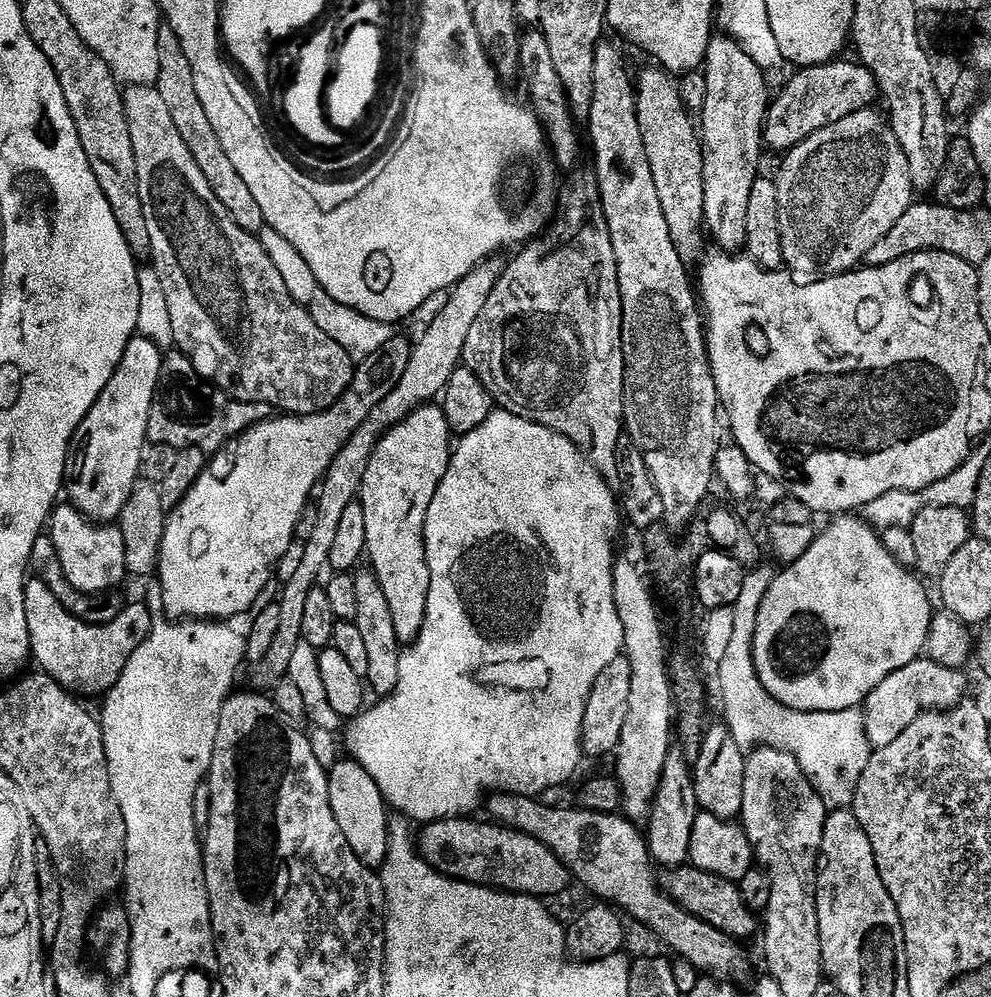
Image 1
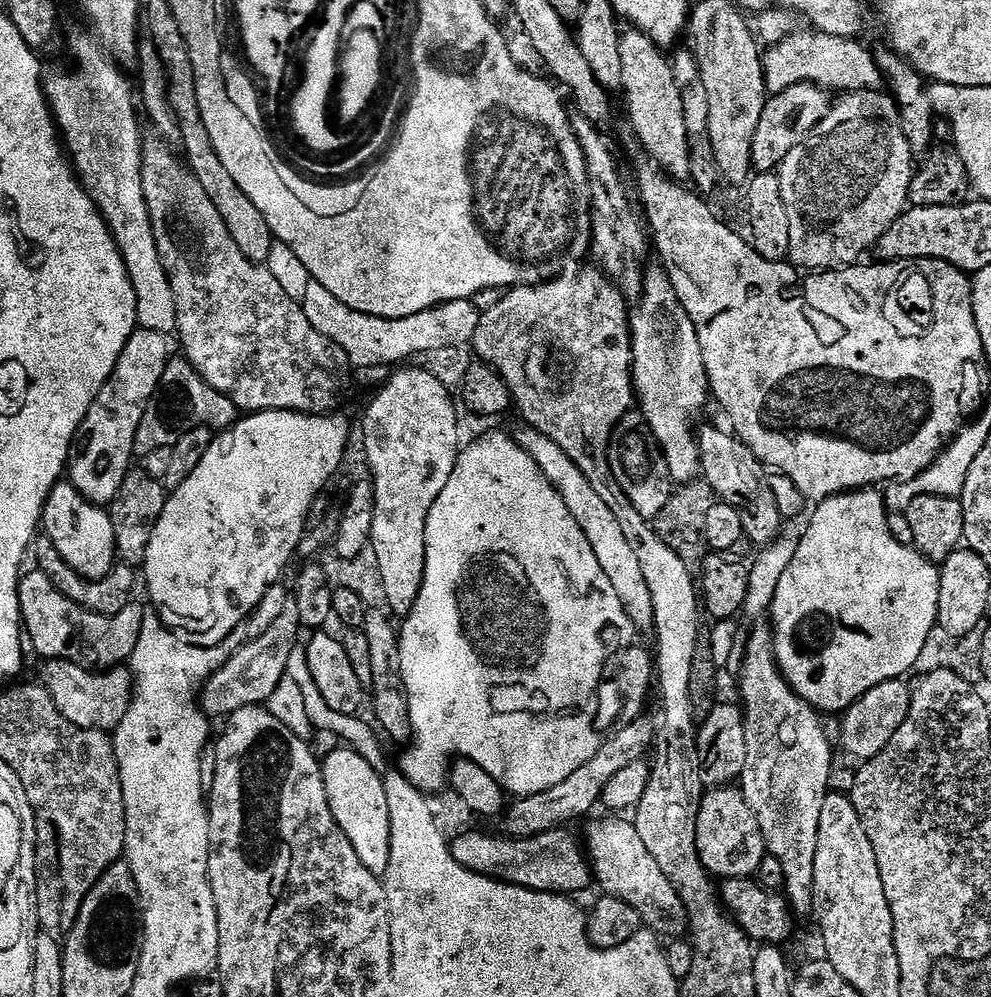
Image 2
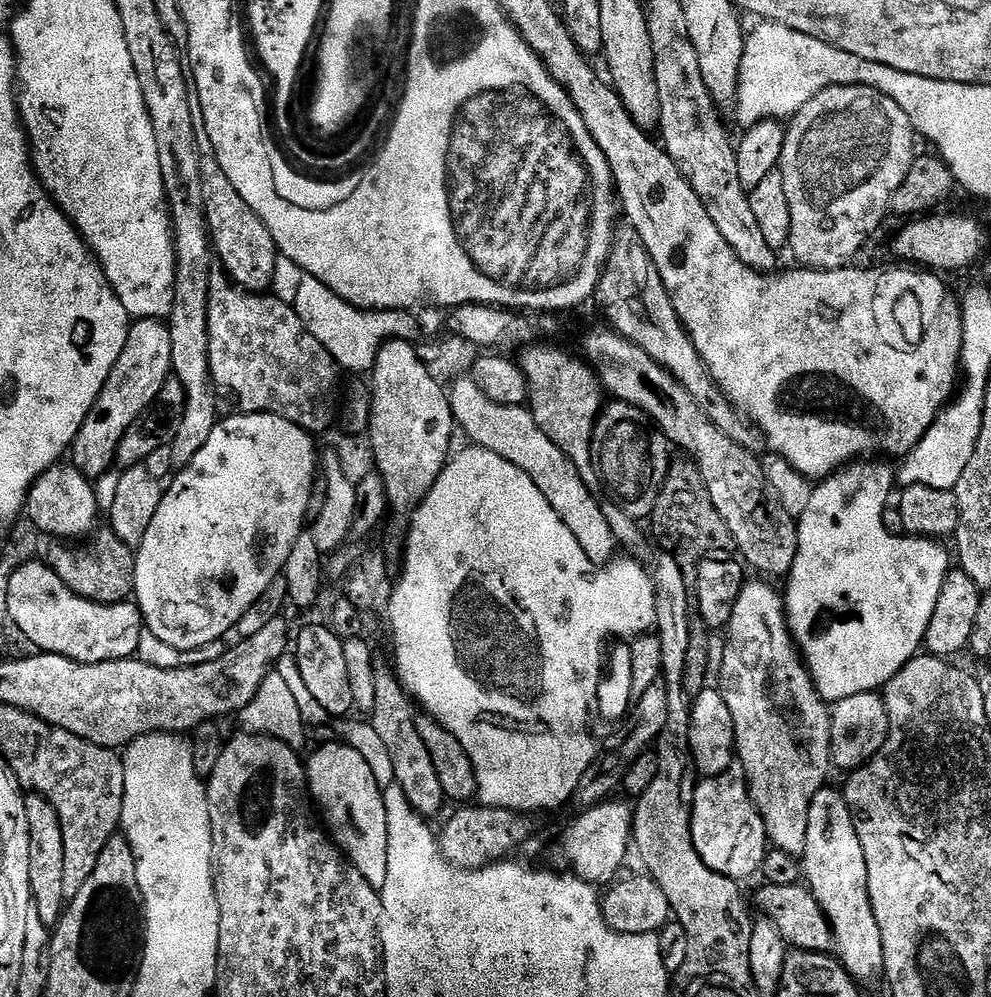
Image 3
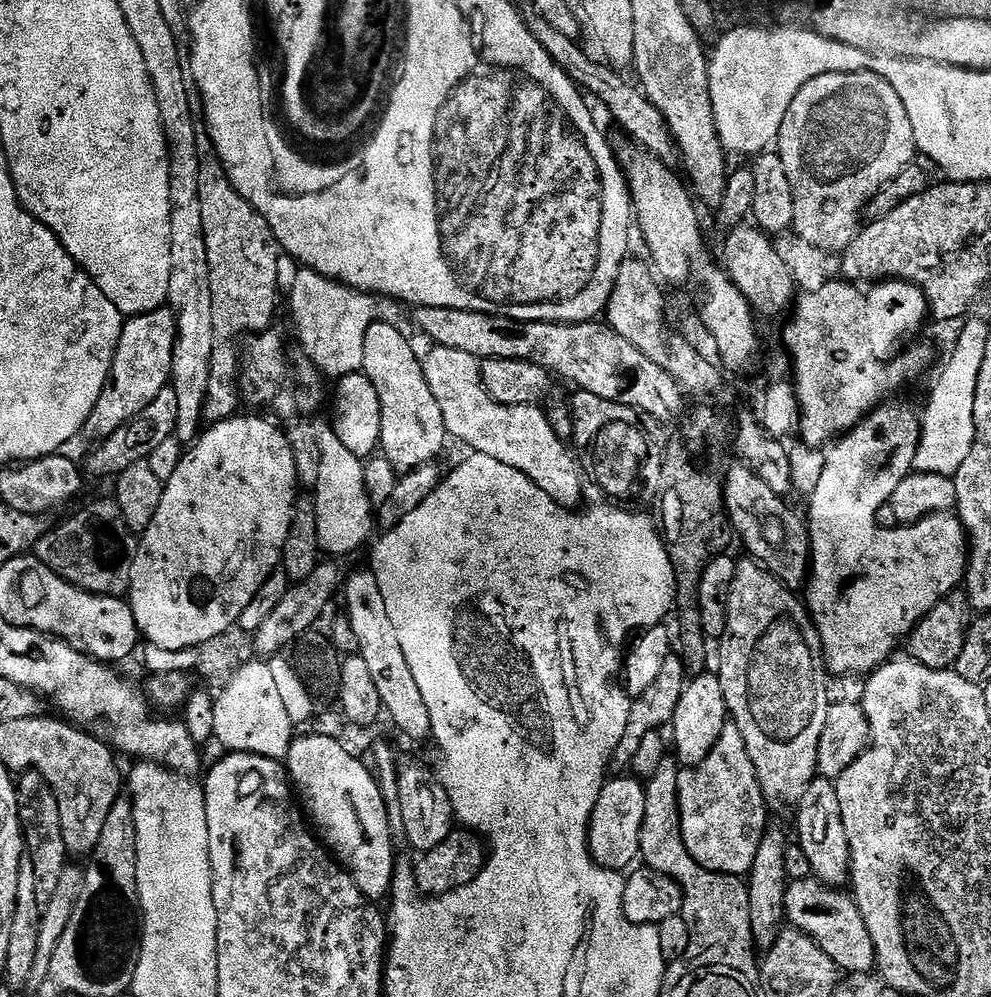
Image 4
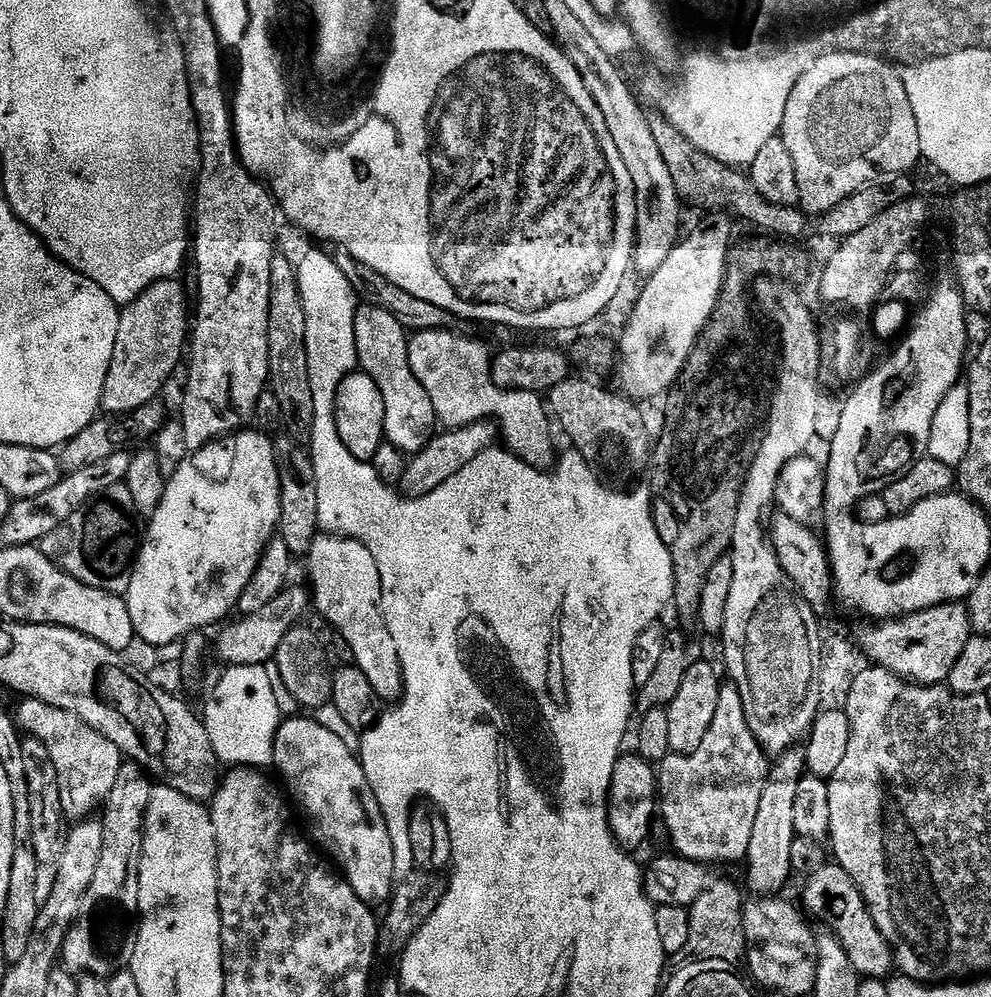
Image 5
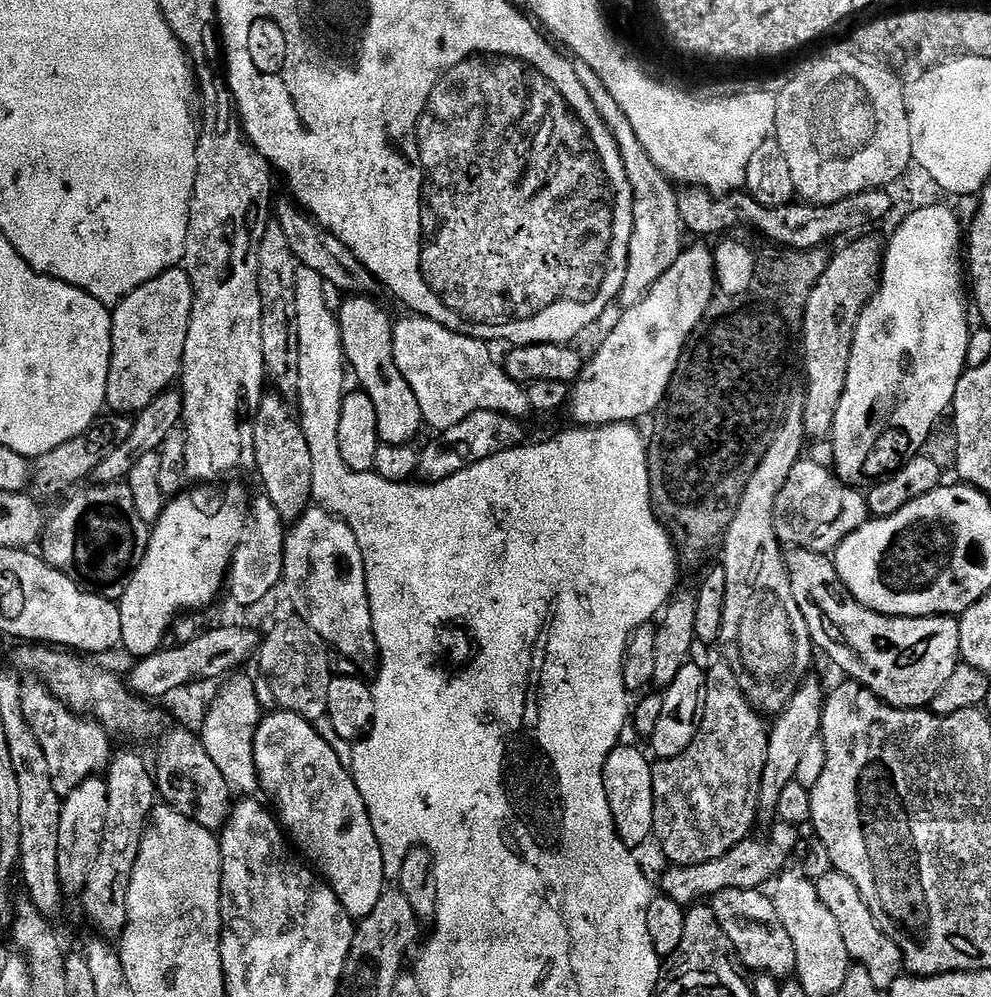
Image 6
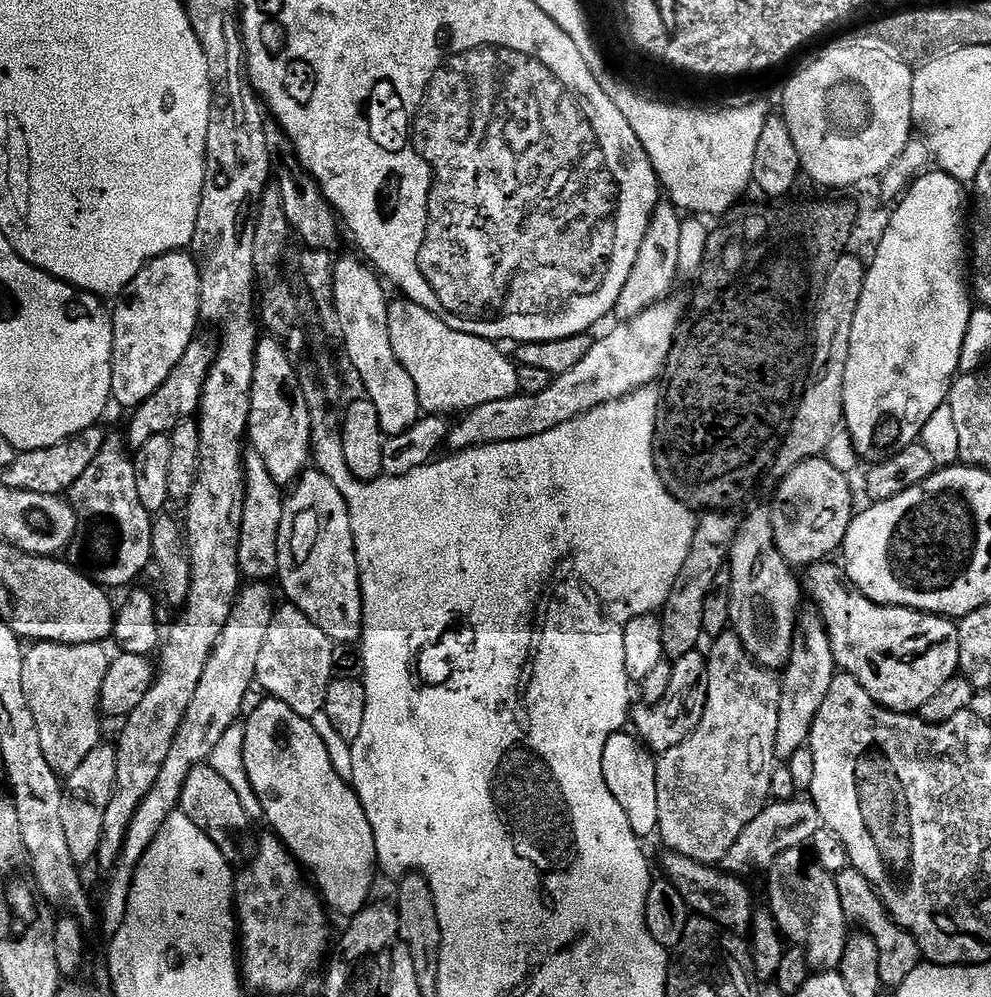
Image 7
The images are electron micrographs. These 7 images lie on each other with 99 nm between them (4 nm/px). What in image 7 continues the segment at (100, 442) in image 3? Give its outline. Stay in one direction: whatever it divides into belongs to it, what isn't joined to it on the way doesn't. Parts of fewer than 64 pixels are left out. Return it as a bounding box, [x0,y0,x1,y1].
[111,251,202,410]

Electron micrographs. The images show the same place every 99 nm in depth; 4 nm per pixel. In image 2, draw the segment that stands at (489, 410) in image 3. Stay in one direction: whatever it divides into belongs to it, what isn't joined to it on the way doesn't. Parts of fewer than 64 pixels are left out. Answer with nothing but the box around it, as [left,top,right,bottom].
[514,426,654,634]

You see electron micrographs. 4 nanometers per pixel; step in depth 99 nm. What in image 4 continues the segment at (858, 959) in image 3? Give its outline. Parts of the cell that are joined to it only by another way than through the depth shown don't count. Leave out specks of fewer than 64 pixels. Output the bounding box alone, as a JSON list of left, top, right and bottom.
[796,778,852,886]

